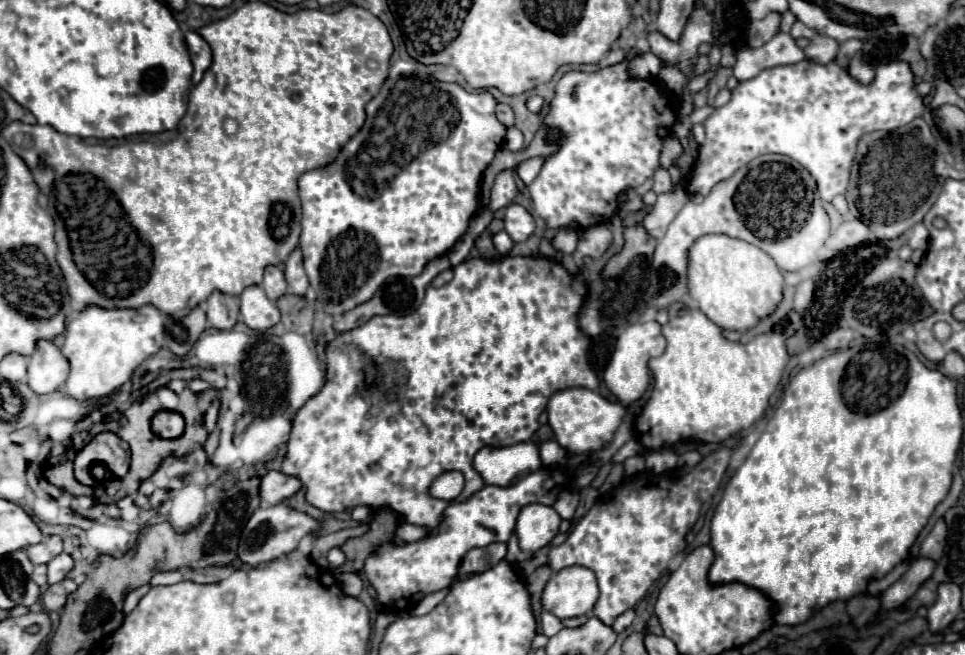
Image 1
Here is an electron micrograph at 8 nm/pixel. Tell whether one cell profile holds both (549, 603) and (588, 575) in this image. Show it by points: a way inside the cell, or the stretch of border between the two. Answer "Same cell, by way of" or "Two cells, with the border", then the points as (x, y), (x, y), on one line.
Same cell, by way of (573, 582)

